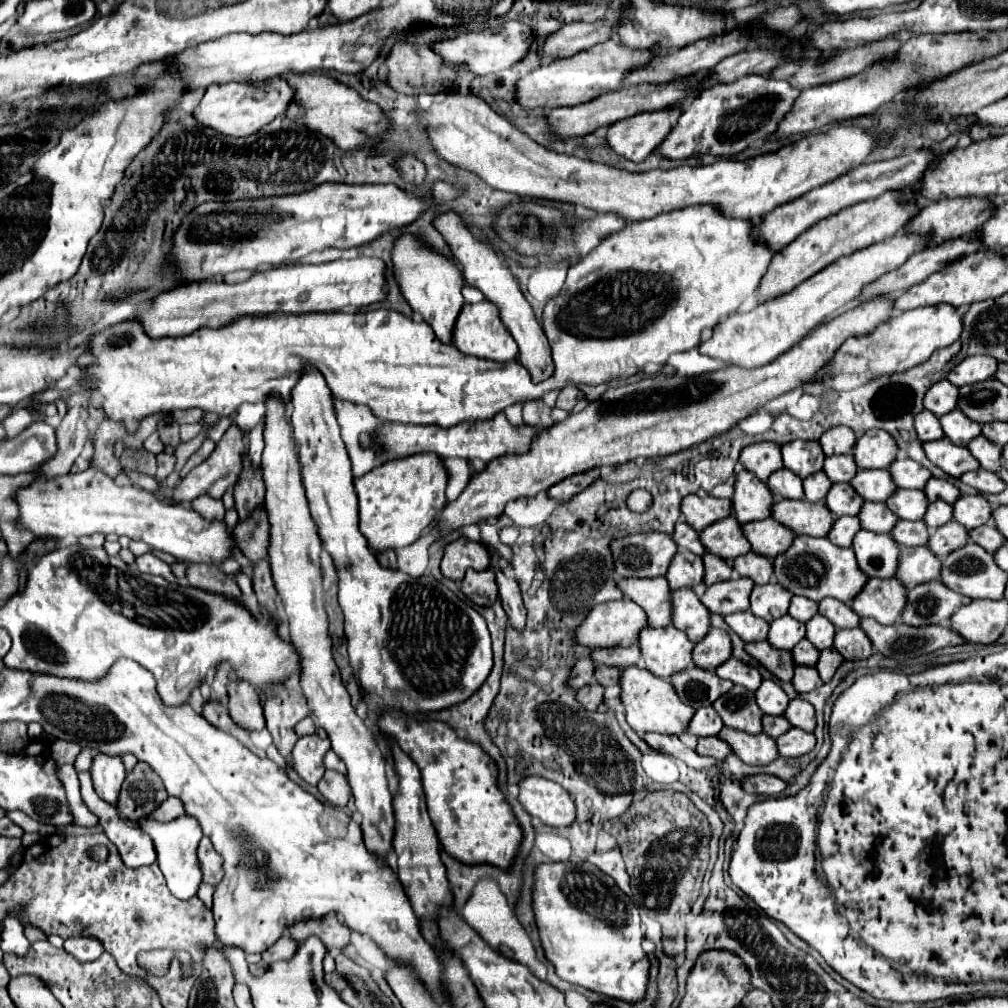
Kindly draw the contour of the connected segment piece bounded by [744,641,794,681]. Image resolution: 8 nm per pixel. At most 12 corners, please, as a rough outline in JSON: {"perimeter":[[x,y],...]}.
{"perimeter":[[768,641],[746,643],[744,651],[780,681],[794,673],[792,655]]}

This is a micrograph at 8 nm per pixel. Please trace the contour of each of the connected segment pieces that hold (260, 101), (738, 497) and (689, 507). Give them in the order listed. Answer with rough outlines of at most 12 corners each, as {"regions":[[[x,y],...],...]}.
{"regions":[[[210,85],[194,115],[232,137],[256,133],[286,111],[294,89]],[[746,469],[736,471],[732,515],[766,519],[774,497]],[[684,497],[680,513],[700,531],[730,515],[730,499]]]}

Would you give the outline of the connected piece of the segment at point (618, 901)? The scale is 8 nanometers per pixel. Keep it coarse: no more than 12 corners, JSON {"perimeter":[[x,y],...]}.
{"perimeter":[[588,861],[534,867],[560,979],[624,1001],[648,987],[640,915]]}

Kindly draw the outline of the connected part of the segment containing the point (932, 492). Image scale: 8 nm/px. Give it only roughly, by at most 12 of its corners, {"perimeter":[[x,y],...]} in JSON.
{"perimeter":[[928,479],[928,501],[954,503],[960,491],[946,479]]}

